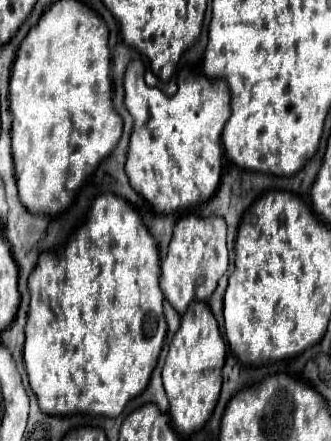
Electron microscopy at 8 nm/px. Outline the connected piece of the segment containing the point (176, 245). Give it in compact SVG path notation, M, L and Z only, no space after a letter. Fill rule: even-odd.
M183 216L175 230L169 244L169 252L161 264L163 276L161 276L161 290L165 298L171 302L171 306L183 314L189 306L189 302L199 300L207 302L213 290L217 288L219 278L227 270L227 244L225 244L227 226L221 222L221 218L199 218L199 216ZM181 274L181 276L173 276ZM179 280L179 282L175 282Z

